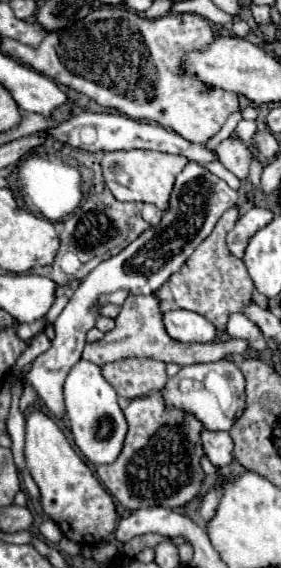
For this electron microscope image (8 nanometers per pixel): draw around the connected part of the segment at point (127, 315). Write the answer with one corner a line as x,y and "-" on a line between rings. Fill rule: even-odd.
129,295
129,299
125,299
125,303
121,305
121,313
115,319
115,329
109,331
101,341
87,343
83,351
83,359
95,365
105,365
125,357
153,357
165,363
195,365
195,363
219,361
229,353
243,353
245,349
247,349
247,341
239,341
239,339
229,339
225,343
179,343
167,335
159,311
159,301
153,295

